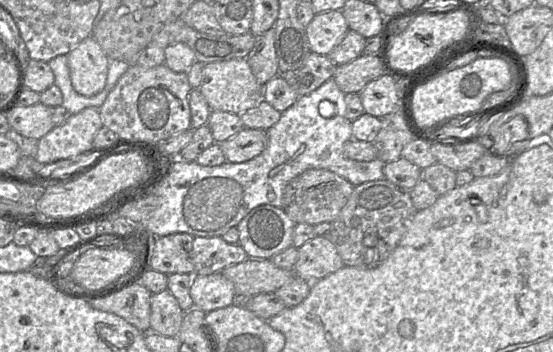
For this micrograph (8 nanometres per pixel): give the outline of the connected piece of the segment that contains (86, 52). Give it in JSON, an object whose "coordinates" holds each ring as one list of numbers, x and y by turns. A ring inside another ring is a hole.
{"coordinates":[[91,35,67,55,71,83,80,95,91,97,103,90,109,58]]}

